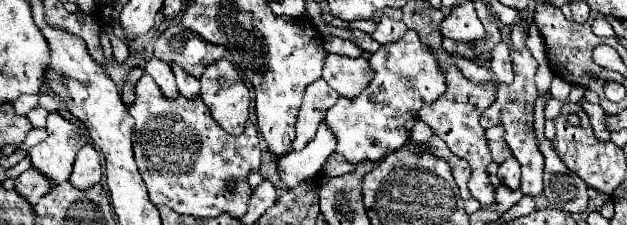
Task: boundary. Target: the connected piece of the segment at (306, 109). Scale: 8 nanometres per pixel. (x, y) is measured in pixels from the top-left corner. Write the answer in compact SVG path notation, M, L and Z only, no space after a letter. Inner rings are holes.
M319 79L307 87L303 105L299 109L297 135L293 141L293 149L303 149L311 141L311 137L315 135L315 129L325 119L327 109L331 109L337 103L337 99L339 99L339 95L323 79Z

